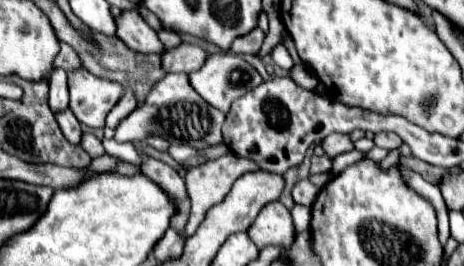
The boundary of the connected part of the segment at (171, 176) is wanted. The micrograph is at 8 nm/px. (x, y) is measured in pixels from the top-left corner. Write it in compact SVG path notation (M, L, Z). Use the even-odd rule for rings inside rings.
M141 156L141 160L143 160L141 172L145 172L153 182L157 182L163 190L167 190L177 200L179 212L175 214L175 218L171 220L171 224L173 224L173 228L177 232L181 232L183 226L187 224L187 214L189 214L189 206L191 206L183 178L171 166L167 166L167 164L163 164L163 162L155 160L155 158Z

